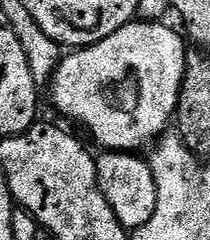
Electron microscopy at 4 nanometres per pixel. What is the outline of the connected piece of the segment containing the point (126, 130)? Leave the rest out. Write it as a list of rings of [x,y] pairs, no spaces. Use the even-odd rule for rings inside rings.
[[[135,19],[120,27],[120,31],[108,35],[108,39],[67,52],[70,54],[59,63],[50,81],[51,103],[68,120],[79,121],[103,150],[132,153],[153,146],[175,120],[186,70],[188,45],[183,34],[175,29],[169,29],[166,23]]]

